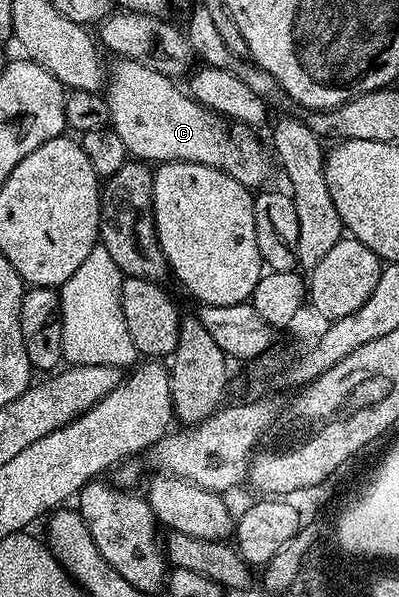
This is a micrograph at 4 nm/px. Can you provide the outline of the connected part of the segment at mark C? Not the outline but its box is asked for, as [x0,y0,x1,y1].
[106,58,274,190]

